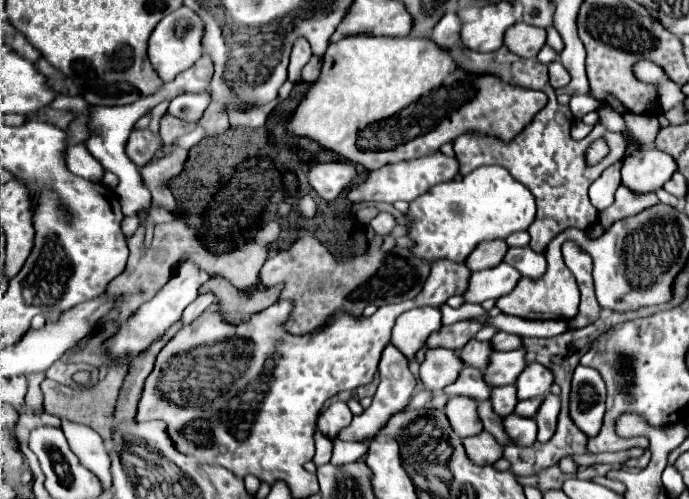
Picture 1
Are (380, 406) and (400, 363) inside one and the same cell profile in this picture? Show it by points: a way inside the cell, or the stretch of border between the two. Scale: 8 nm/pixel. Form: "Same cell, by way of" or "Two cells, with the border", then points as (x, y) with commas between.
Same cell, by way of (393, 405), (402, 388), (403, 368)

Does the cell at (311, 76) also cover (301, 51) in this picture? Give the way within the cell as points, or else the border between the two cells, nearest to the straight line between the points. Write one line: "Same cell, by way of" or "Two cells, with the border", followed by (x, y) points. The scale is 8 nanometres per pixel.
Two cells, with the border (302, 81), (303, 68), (309, 63), (309, 60), (314, 55)

